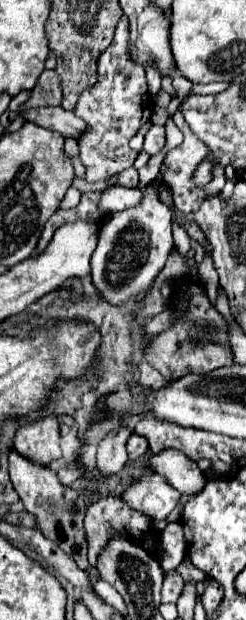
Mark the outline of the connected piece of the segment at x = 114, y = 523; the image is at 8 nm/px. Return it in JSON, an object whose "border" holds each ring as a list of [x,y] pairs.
{"border":[[[120,496],[98,498],[90,504],[84,524],[88,532],[88,560],[92,568],[96,568],[100,552],[112,536],[130,536],[130,540],[140,542],[144,532],[152,530],[152,518],[132,510]]]}

